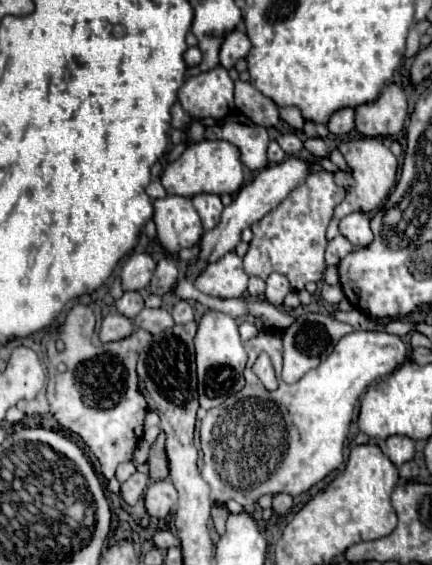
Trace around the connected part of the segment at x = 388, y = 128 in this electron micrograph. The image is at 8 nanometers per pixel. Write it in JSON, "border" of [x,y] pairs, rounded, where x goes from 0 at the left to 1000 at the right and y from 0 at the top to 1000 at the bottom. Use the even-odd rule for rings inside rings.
{"border":[[[898,150],[866,182],[824,193],[824,232],[838,242],[917,242],[944,204],[940,168],[921,150]]]}

